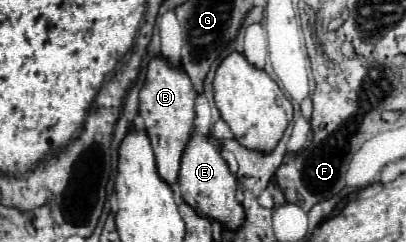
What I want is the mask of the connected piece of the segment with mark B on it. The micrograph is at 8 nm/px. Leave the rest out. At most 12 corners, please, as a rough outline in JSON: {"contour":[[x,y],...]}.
{"contour":[[149,62],[139,114],[159,176],[177,180],[195,88],[181,66]]}

